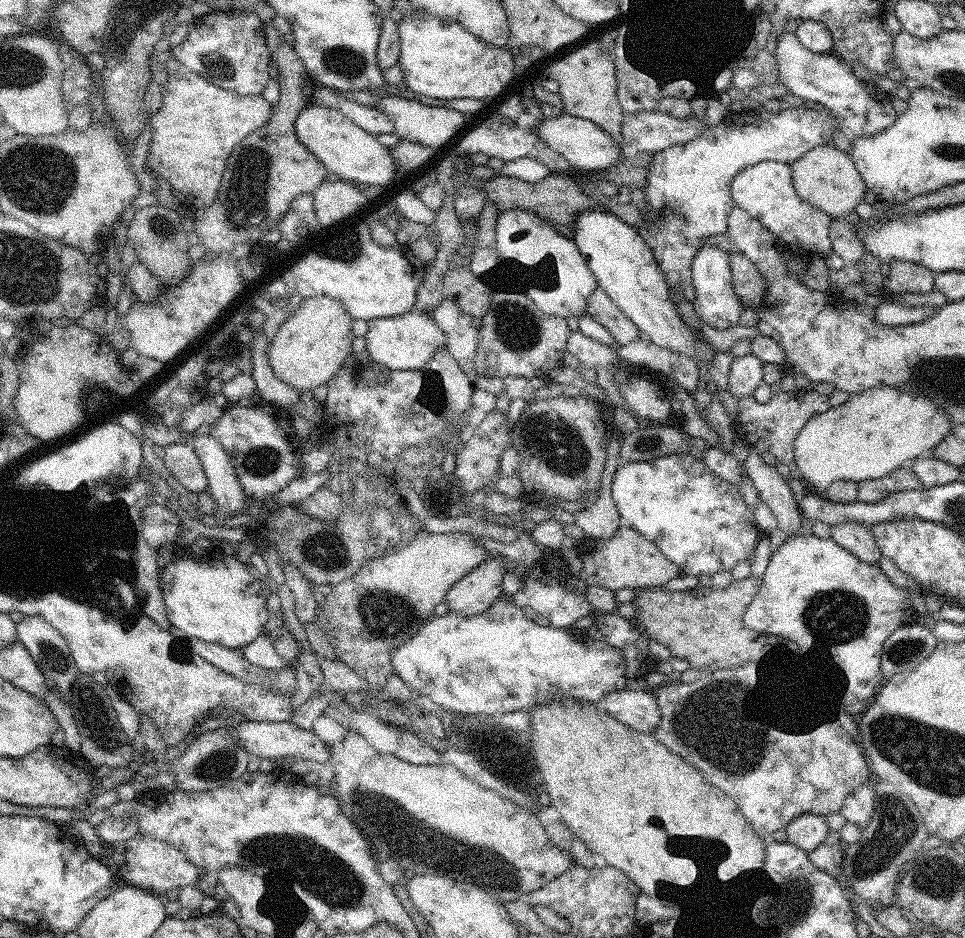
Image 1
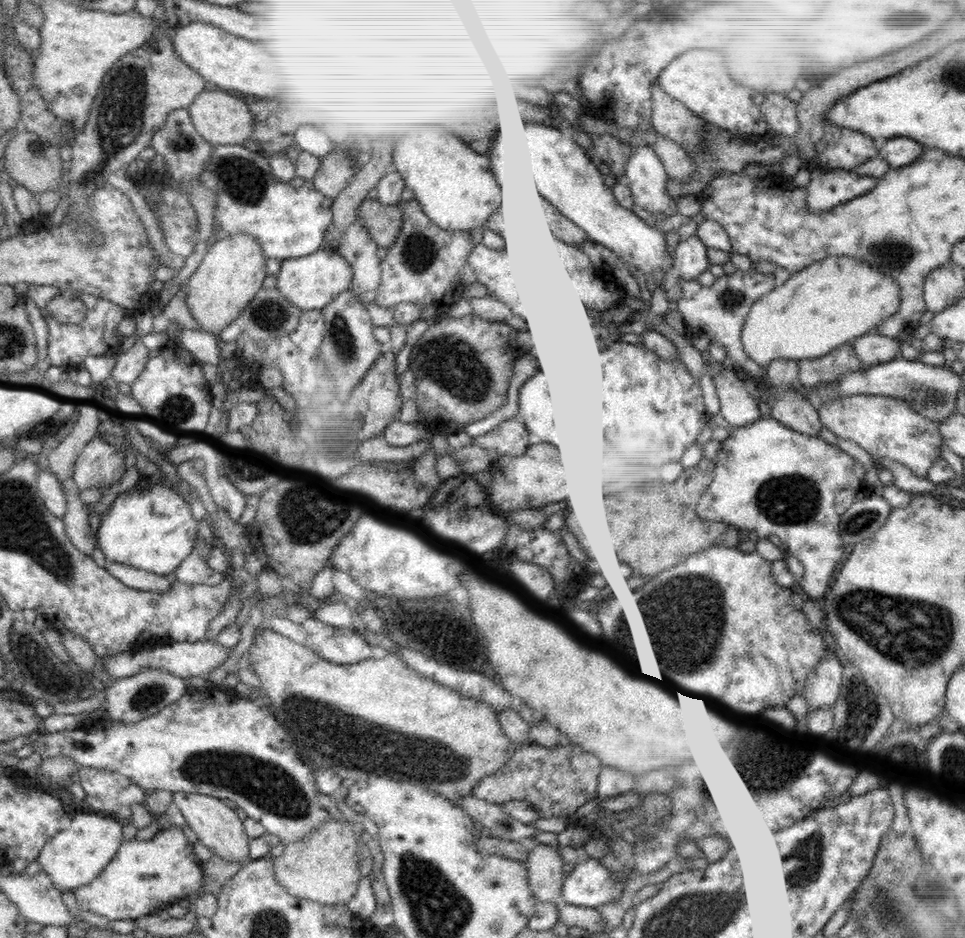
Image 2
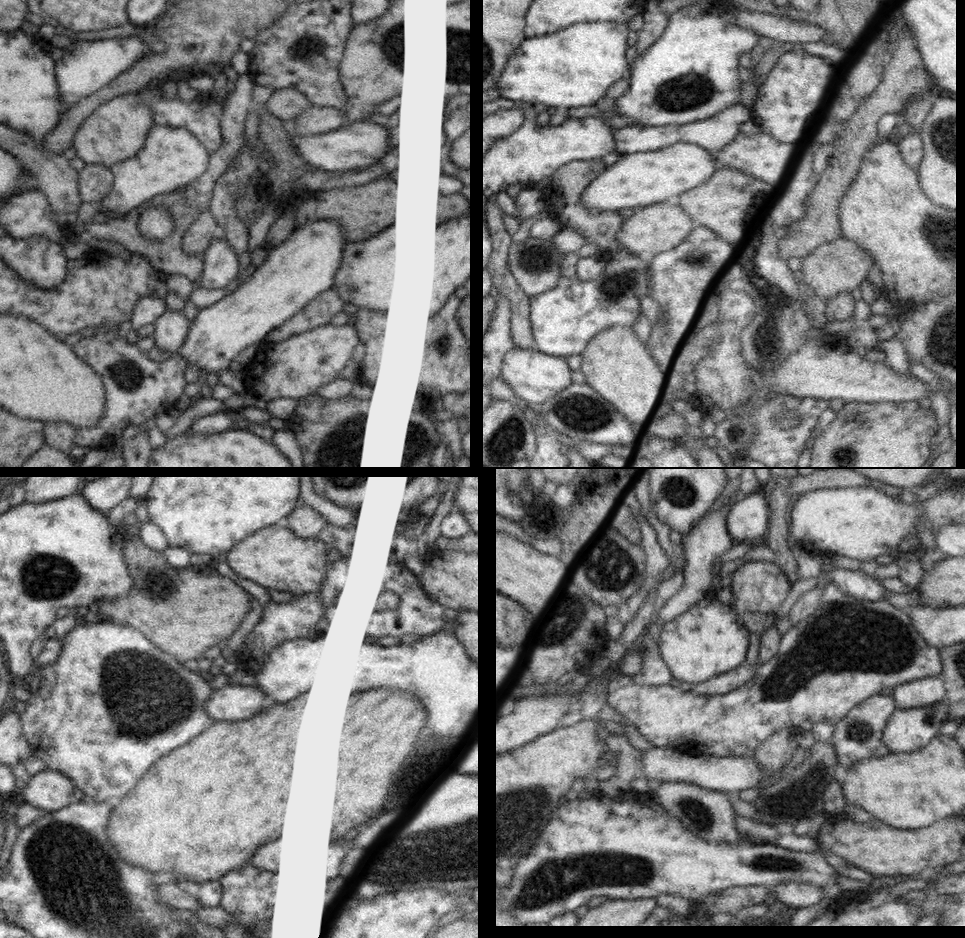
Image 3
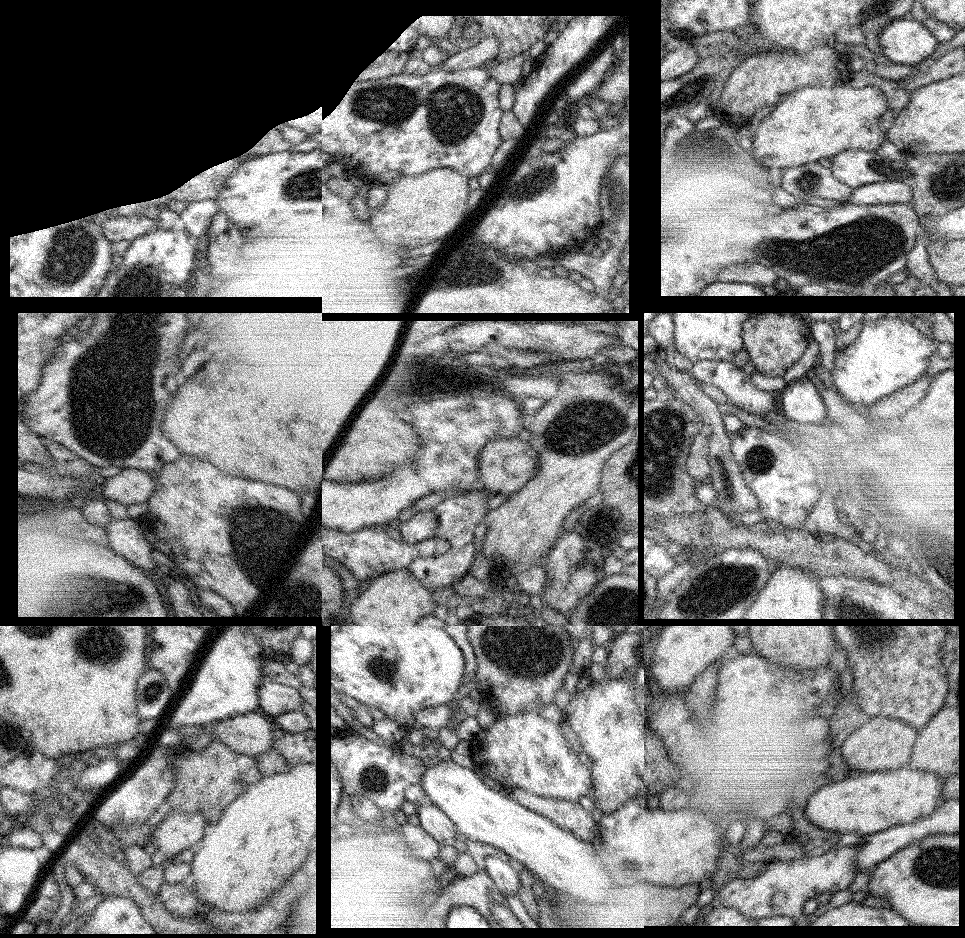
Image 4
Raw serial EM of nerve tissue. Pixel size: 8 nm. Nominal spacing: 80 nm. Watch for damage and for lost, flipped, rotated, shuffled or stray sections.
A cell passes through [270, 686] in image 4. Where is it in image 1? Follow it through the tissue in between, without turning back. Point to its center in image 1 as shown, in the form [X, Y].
[772, 489]

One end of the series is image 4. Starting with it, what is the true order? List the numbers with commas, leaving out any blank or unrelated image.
4, 3, 2, 1

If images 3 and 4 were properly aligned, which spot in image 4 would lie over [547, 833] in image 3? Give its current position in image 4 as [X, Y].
[482, 241]

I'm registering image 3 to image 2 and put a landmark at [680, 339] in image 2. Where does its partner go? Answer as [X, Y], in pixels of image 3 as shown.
[177, 419]

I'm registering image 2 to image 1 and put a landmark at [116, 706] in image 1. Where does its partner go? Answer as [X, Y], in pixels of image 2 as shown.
[50, 642]

